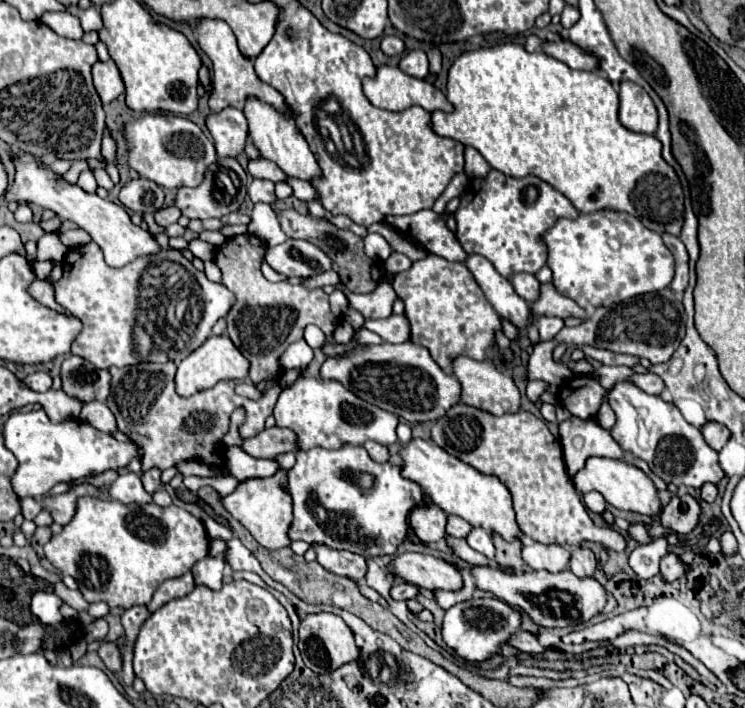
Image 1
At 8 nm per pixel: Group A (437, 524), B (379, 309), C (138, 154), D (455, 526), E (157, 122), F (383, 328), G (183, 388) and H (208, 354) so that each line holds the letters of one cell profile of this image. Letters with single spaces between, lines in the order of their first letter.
A
B
C E
D
F
G H

